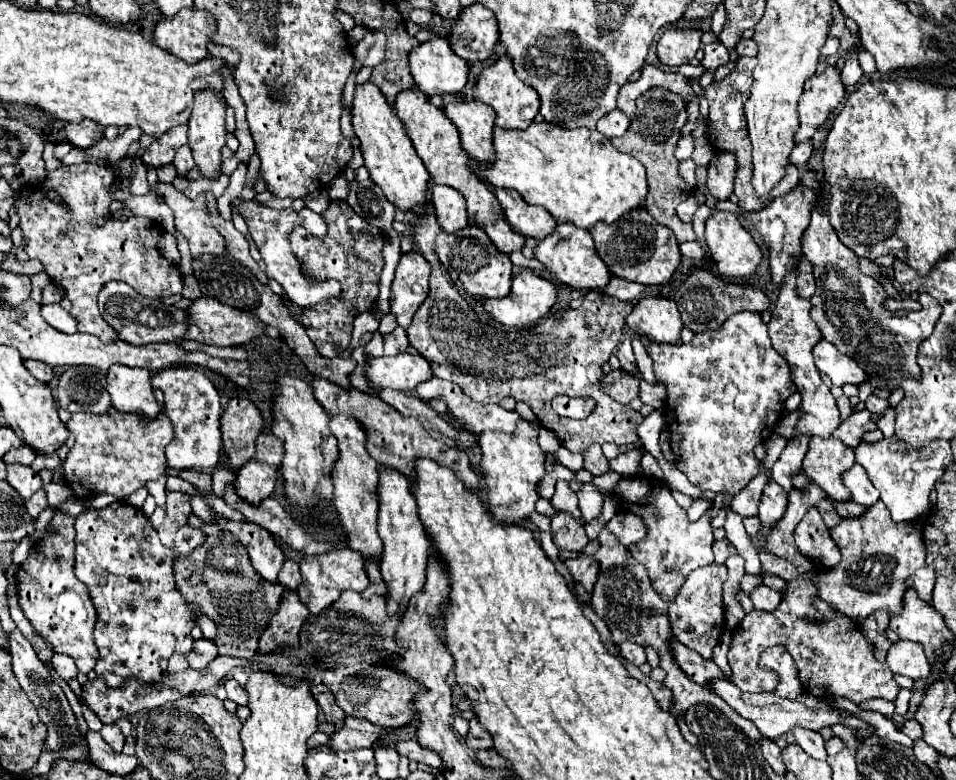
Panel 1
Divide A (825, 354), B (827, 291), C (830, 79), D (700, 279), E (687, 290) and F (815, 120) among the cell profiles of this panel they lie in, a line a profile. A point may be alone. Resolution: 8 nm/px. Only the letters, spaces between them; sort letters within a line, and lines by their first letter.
A
B
C F
D E

